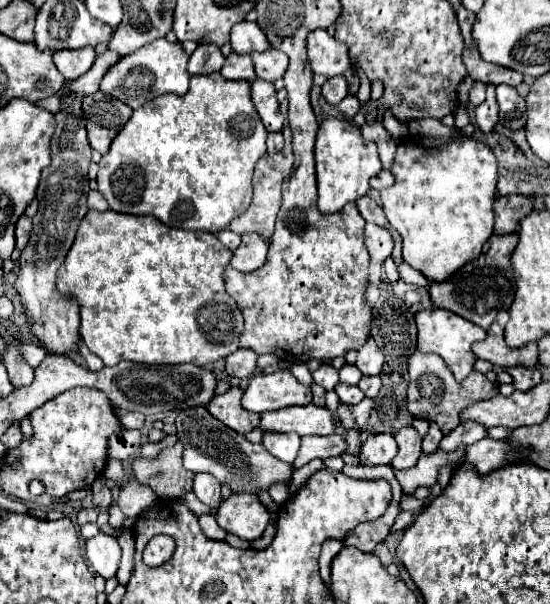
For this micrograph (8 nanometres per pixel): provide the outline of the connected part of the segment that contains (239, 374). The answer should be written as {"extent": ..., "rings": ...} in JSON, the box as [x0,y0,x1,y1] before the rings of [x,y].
{"extent":[225,349,257,379],"rings":[[[237,349],[225,359],[225,373],[237,379],[249,379],[257,371],[257,355],[251,349]]]}

